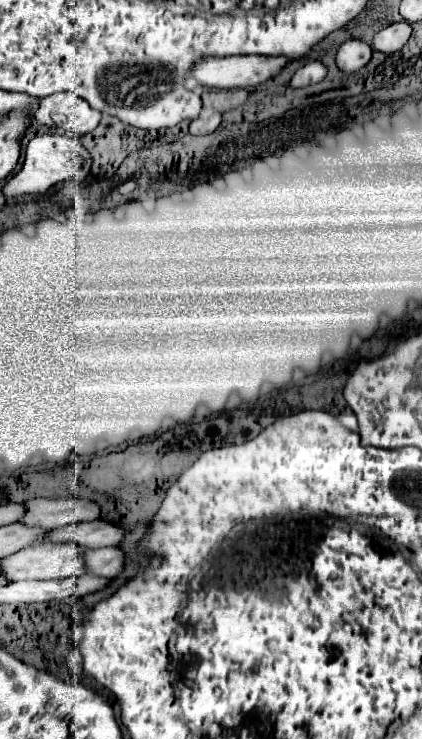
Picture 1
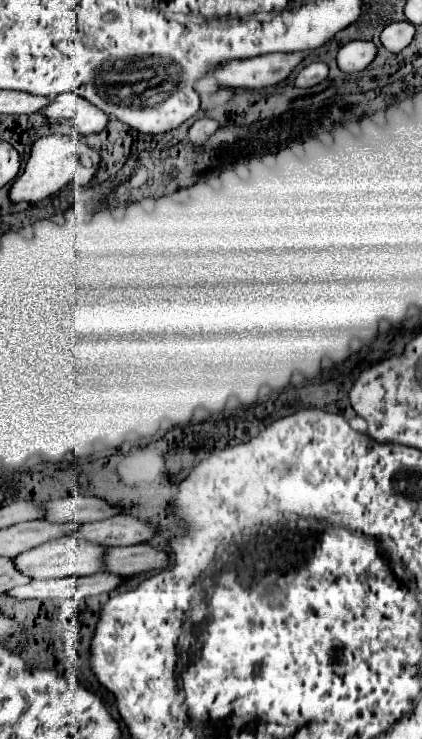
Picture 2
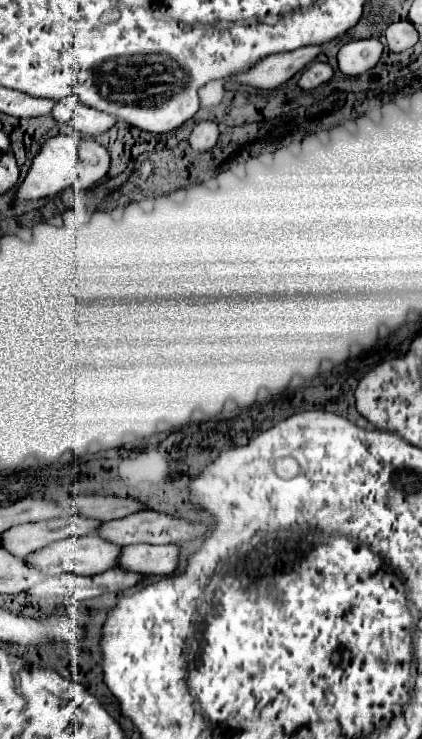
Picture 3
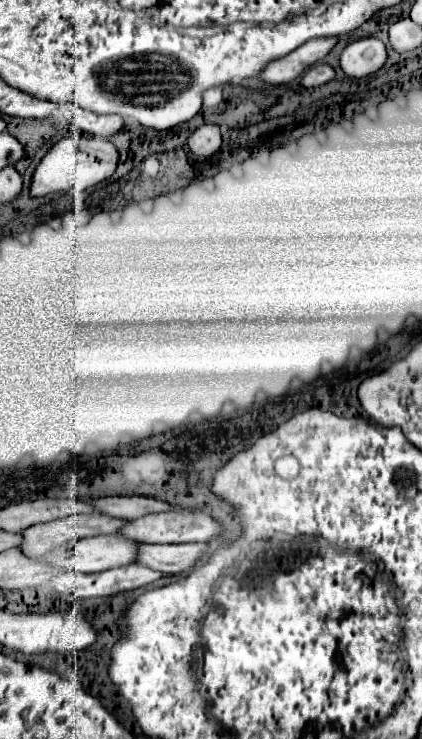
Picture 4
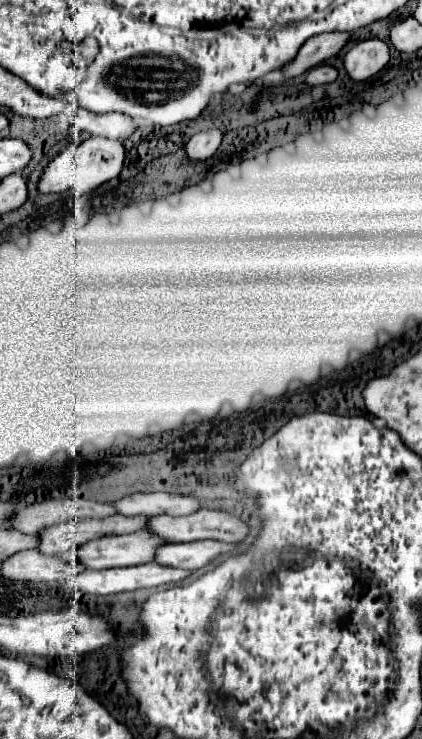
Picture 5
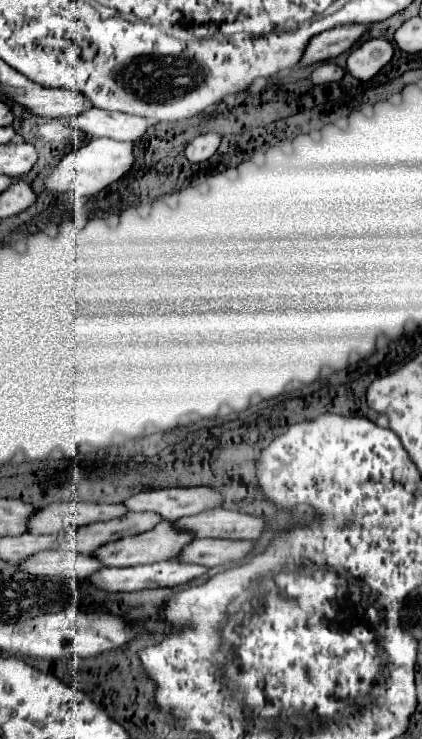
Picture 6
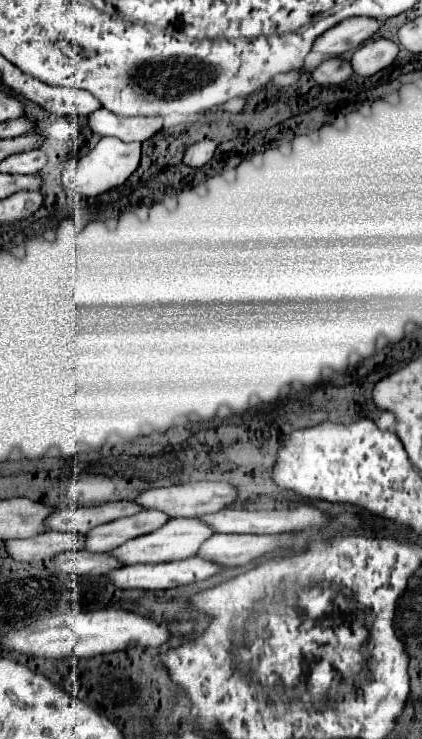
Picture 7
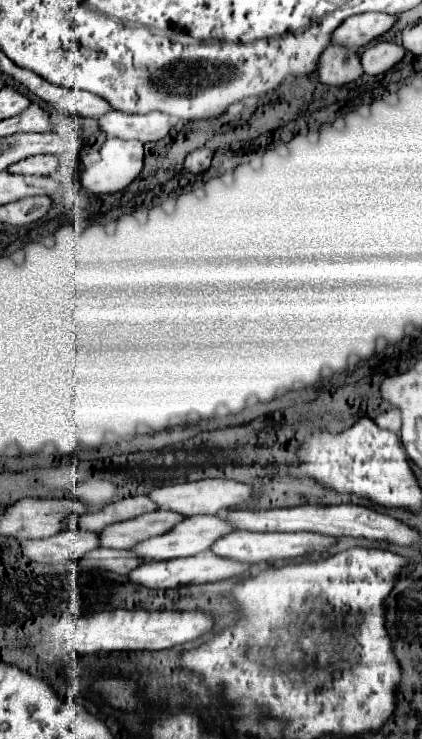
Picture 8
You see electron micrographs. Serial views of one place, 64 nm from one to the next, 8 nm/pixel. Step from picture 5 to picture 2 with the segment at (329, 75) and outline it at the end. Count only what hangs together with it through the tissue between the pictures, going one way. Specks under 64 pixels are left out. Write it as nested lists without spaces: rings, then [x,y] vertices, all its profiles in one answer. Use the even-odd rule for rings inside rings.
[[[312,62],[312,64],[304,66],[304,68],[298,72],[294,84],[296,84],[298,88],[310,88],[310,86],[320,84],[326,76],[328,76],[328,66],[322,64],[322,62]]]

